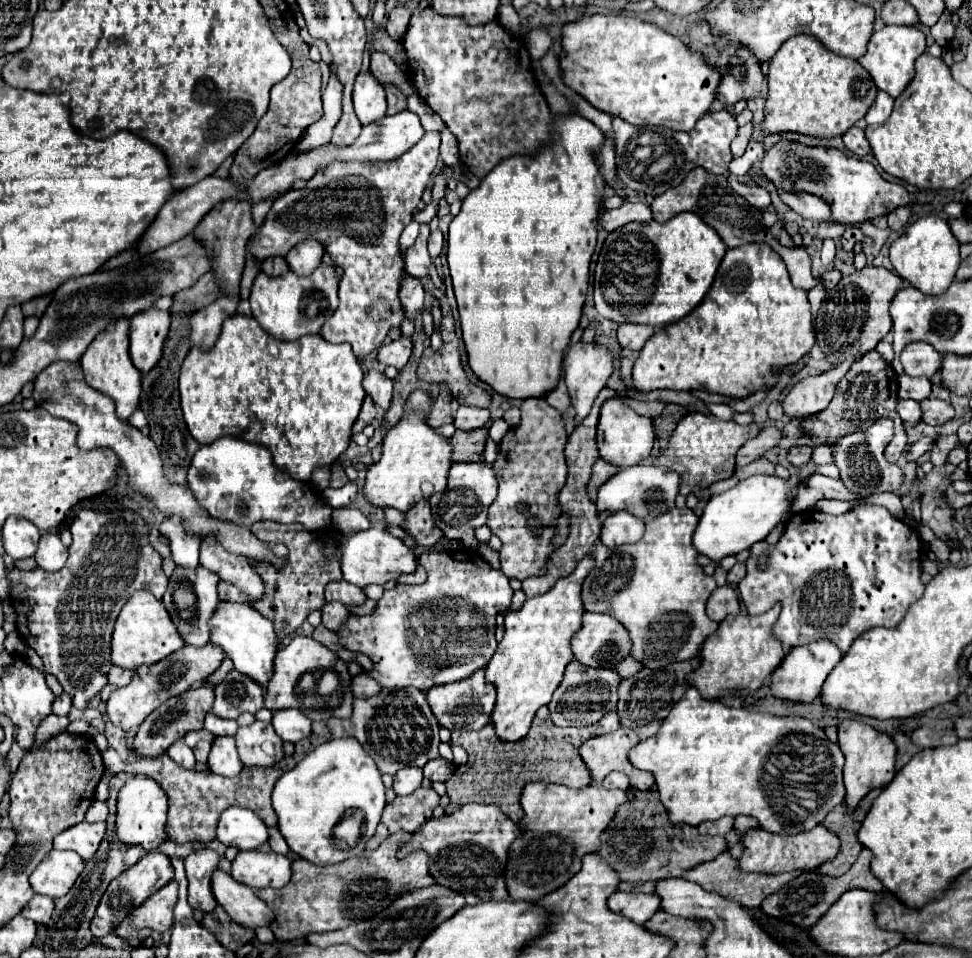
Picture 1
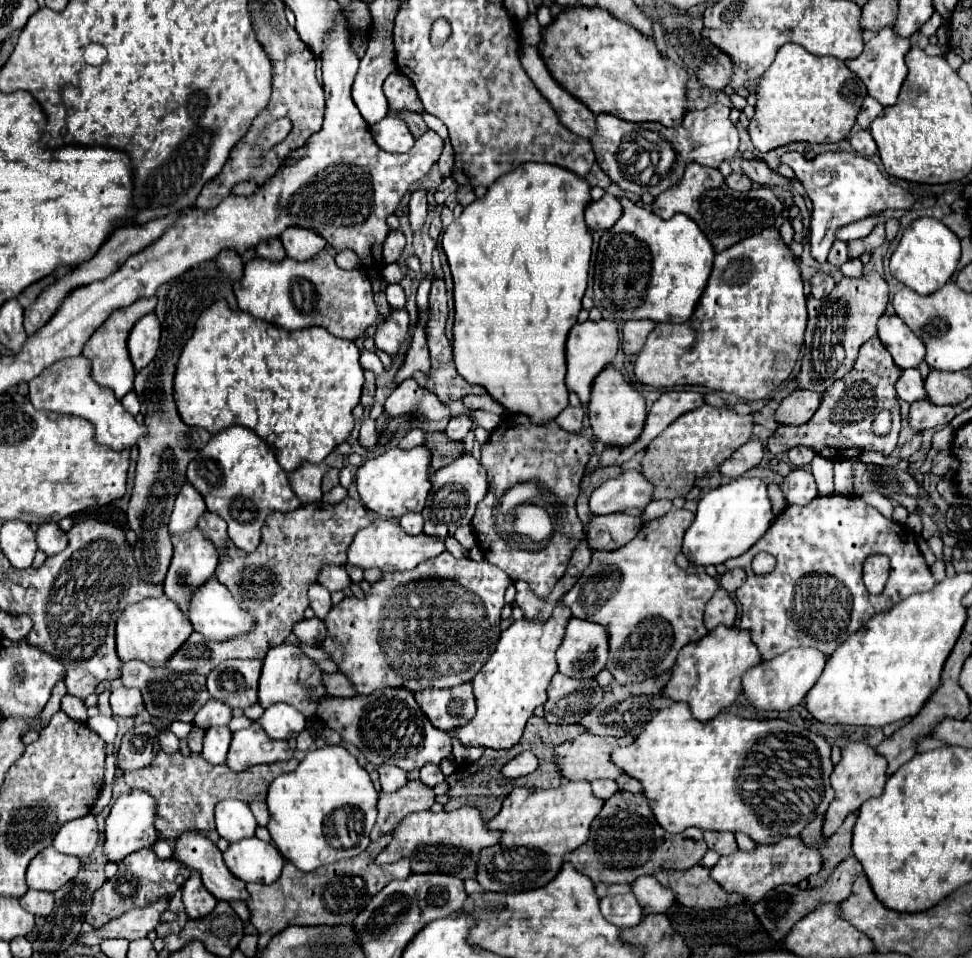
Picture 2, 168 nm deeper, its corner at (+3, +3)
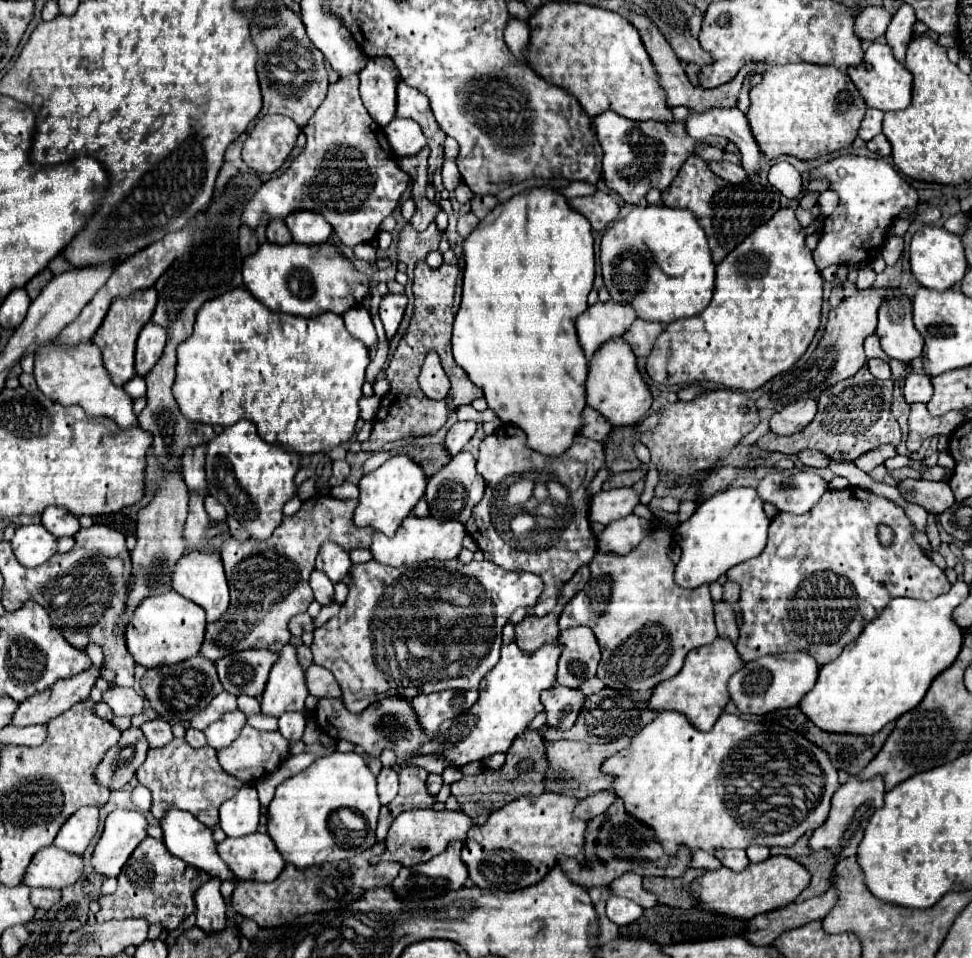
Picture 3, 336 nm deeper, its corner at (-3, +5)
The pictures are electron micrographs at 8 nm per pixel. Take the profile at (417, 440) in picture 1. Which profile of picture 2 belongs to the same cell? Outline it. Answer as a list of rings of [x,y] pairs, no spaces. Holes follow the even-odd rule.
[[[417,445],[411,449],[389,447],[379,457],[367,459],[357,471],[357,491],[363,505],[385,519],[401,517],[405,513],[421,512],[425,506],[431,481],[429,481],[429,449],[425,445]]]

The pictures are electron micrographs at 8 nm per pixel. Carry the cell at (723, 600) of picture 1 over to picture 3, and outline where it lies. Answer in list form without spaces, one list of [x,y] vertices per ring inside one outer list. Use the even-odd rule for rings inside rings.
[[[725,601],[715,603],[715,625],[717,625],[719,637],[727,637],[733,643],[737,643],[737,639],[739,639],[739,627],[737,627],[735,613],[733,613],[733,609],[731,609],[729,603],[725,603]]]

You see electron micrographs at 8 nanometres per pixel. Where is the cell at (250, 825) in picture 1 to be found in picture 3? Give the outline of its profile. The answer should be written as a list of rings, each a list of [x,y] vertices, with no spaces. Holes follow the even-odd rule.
[[[243,785],[239,793],[225,801],[221,807],[221,829],[227,837],[243,837],[257,831],[259,825],[259,799],[251,785]]]

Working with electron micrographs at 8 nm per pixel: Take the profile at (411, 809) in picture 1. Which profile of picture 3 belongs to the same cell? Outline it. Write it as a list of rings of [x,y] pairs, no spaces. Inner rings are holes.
[[[409,765],[409,767],[401,767],[399,769],[399,793],[397,797],[381,807],[381,813],[379,813],[379,821],[377,821],[377,839],[383,841],[385,835],[387,835],[387,829],[391,825],[391,821],[407,811],[407,809],[413,809],[413,807],[433,807],[433,801],[435,797],[431,797],[427,793],[427,771],[417,767],[417,765]]]

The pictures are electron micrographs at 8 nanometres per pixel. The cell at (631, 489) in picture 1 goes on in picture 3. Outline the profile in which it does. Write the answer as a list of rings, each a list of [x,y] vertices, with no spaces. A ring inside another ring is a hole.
[[[631,487],[601,491],[591,499],[589,519],[601,525],[609,525],[615,519],[627,517],[637,503],[639,503],[639,497]]]

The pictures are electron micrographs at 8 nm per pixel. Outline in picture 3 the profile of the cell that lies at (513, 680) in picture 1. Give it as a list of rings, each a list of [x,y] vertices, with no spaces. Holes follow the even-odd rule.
[[[509,643],[501,649],[501,659],[499,663],[481,679],[481,685],[479,685],[479,699],[477,703],[467,711],[467,715],[463,719],[455,719],[453,723],[451,721],[443,721],[443,725],[439,727],[437,735],[433,733],[431,735],[431,741],[427,745],[423,745],[423,749],[419,749],[419,755],[439,755],[443,757],[449,767],[463,767],[467,763],[473,763],[473,761],[481,761],[493,753],[499,753],[499,751],[507,751],[513,743],[513,739],[525,731],[525,727],[531,723],[531,719],[543,711],[543,705],[541,705],[541,691],[543,689],[549,689],[551,685],[555,685],[555,677],[557,677],[557,659],[561,655],[561,647],[551,643],[551,645],[543,645],[539,651],[535,651],[533,655],[525,655],[517,643]]]

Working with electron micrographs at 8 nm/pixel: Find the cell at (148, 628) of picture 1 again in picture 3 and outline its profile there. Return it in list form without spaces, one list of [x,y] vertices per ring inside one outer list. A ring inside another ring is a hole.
[[[173,589],[163,595],[153,595],[143,601],[133,613],[133,619],[127,625],[127,649],[133,659],[147,667],[159,665],[173,665],[183,659],[191,659],[199,655],[199,649],[205,639],[205,613],[193,601],[187,601],[183,595],[175,593]]]

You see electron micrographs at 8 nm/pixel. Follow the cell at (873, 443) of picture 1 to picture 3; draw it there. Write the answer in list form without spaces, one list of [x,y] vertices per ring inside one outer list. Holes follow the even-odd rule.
[[[907,479],[907,485],[903,489],[903,497],[909,503],[921,505],[925,511],[929,513],[943,513],[945,509],[949,509],[955,499],[951,493],[951,487],[945,481],[925,481],[925,479]]]

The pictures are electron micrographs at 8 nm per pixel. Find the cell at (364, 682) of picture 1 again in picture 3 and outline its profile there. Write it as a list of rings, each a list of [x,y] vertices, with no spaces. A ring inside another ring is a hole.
[[[311,665],[309,669],[305,669],[305,681],[307,681],[307,689],[311,695],[319,697],[341,697],[341,687],[335,681],[335,677],[331,677],[331,673],[319,665]]]

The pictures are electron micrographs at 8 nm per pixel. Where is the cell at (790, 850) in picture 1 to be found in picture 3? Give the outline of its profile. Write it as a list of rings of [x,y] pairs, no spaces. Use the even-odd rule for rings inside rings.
[[[779,855],[779,857],[769,857],[761,863],[751,863],[741,873],[735,873],[725,867],[703,873],[691,883],[691,893],[695,893],[697,903],[705,911],[713,911],[733,919],[751,919],[759,913],[787,907],[797,899],[797,895],[807,887],[809,881],[811,881],[811,873],[801,863]]]

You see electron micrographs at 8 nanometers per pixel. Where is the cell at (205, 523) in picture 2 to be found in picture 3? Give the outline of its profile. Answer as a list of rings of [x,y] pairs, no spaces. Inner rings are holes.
[[[211,495],[205,497],[205,509],[207,509],[207,515],[209,515],[213,521],[217,521],[217,523],[225,521],[225,517],[227,517],[223,505],[219,505],[219,501],[217,501],[215,497],[211,497]]]

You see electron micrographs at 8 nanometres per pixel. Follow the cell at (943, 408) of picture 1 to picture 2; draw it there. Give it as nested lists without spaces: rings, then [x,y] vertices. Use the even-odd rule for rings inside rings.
[[[917,401],[911,403],[911,413],[909,413],[909,423],[915,431],[923,429],[935,429],[951,423],[955,417],[955,411],[951,405],[933,405],[929,401]]]

